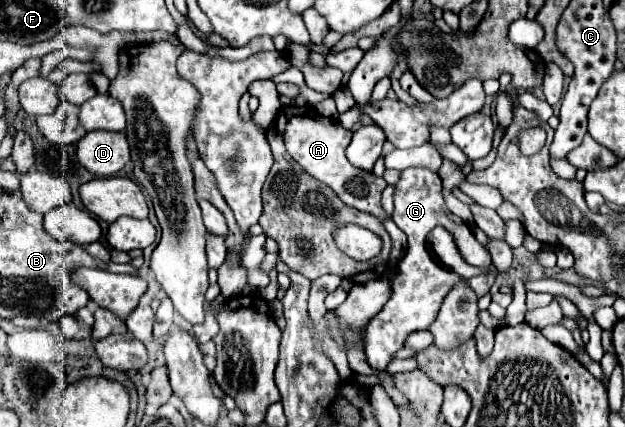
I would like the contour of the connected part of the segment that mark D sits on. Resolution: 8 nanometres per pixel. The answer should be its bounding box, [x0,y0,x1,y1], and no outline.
[77,131,129,177]

